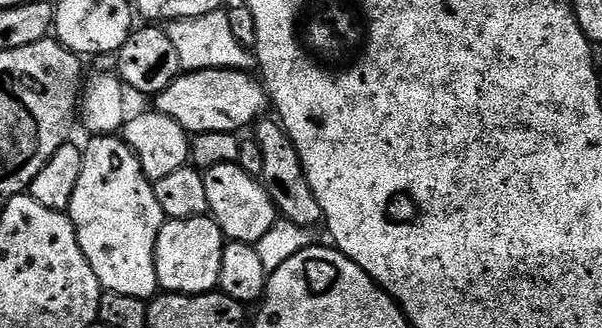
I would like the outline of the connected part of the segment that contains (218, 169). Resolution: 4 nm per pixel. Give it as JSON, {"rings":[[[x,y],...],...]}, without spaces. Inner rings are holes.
{"rings":[[[237,163],[213,166],[203,172],[207,211],[233,244],[256,244],[273,228],[277,213],[273,198],[265,190],[262,179],[250,176]]]}

